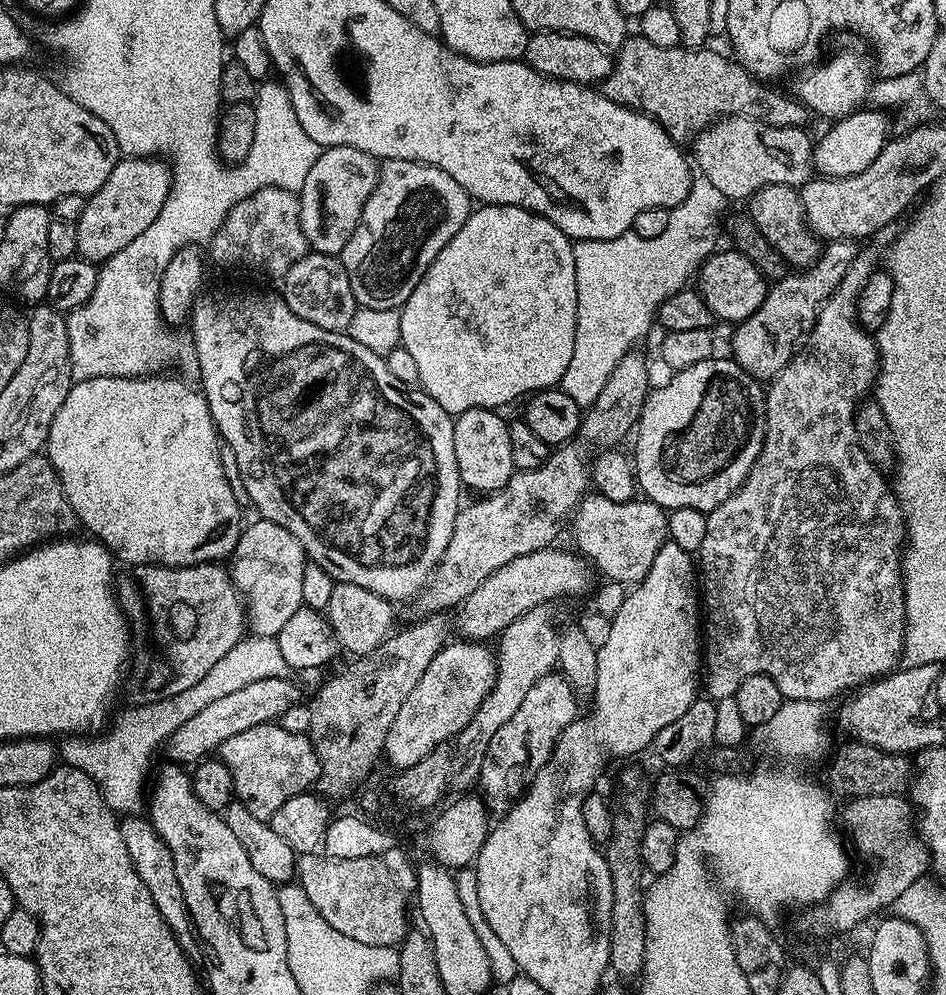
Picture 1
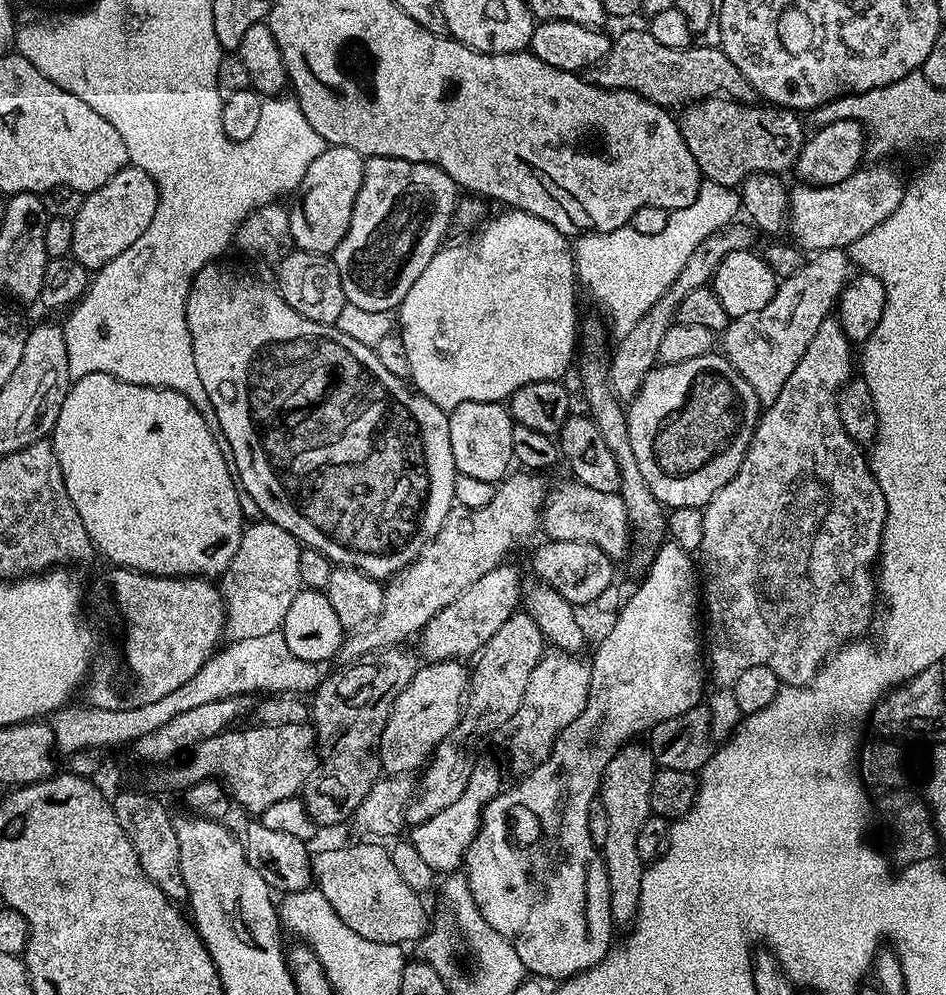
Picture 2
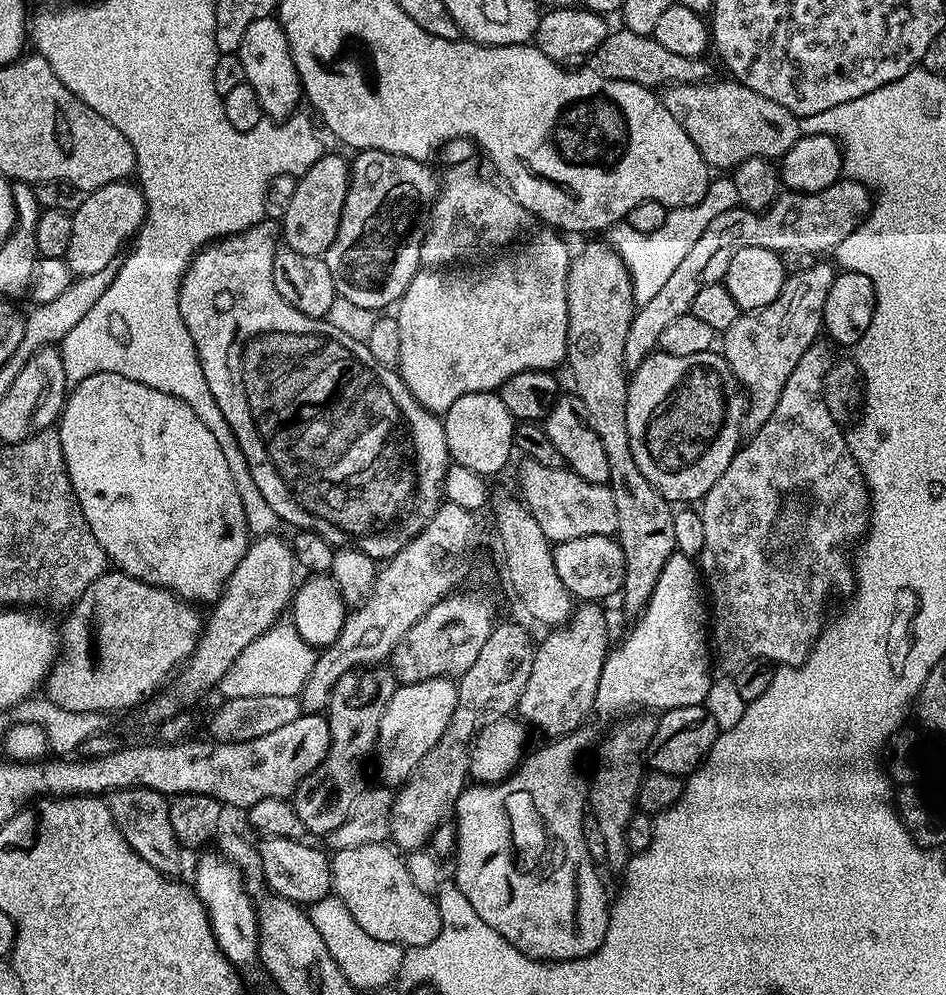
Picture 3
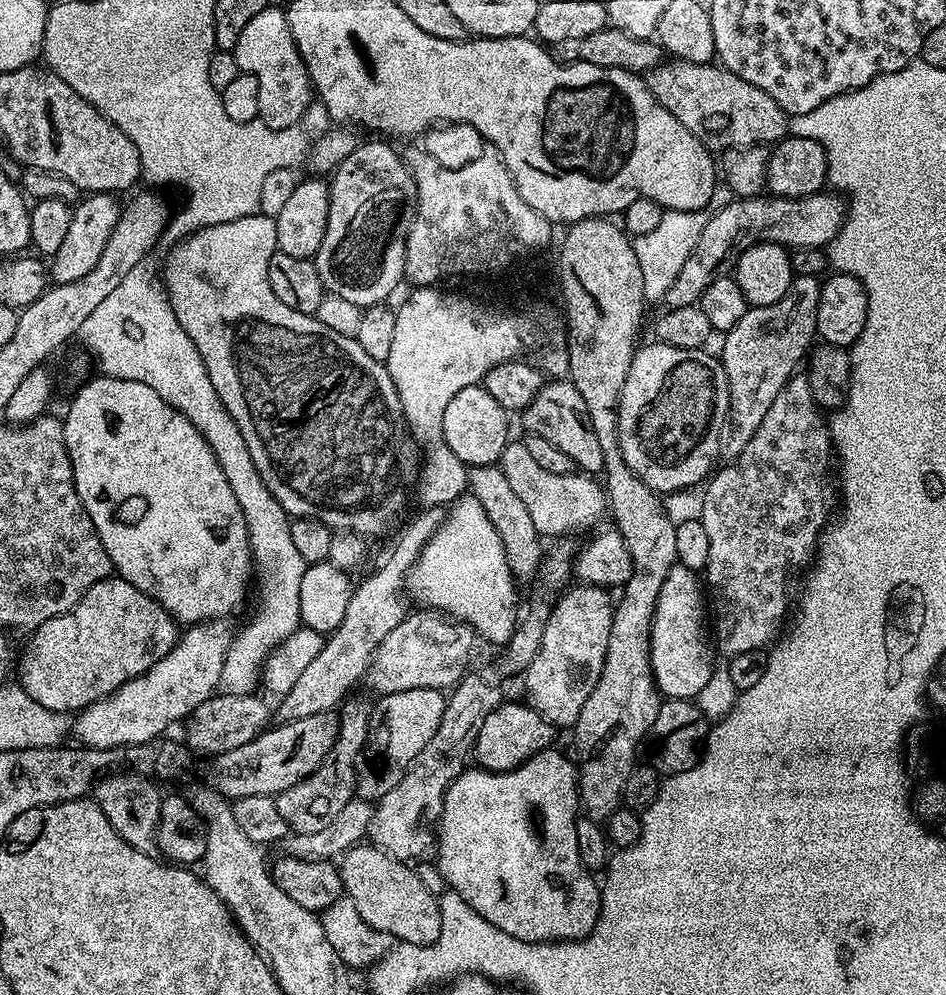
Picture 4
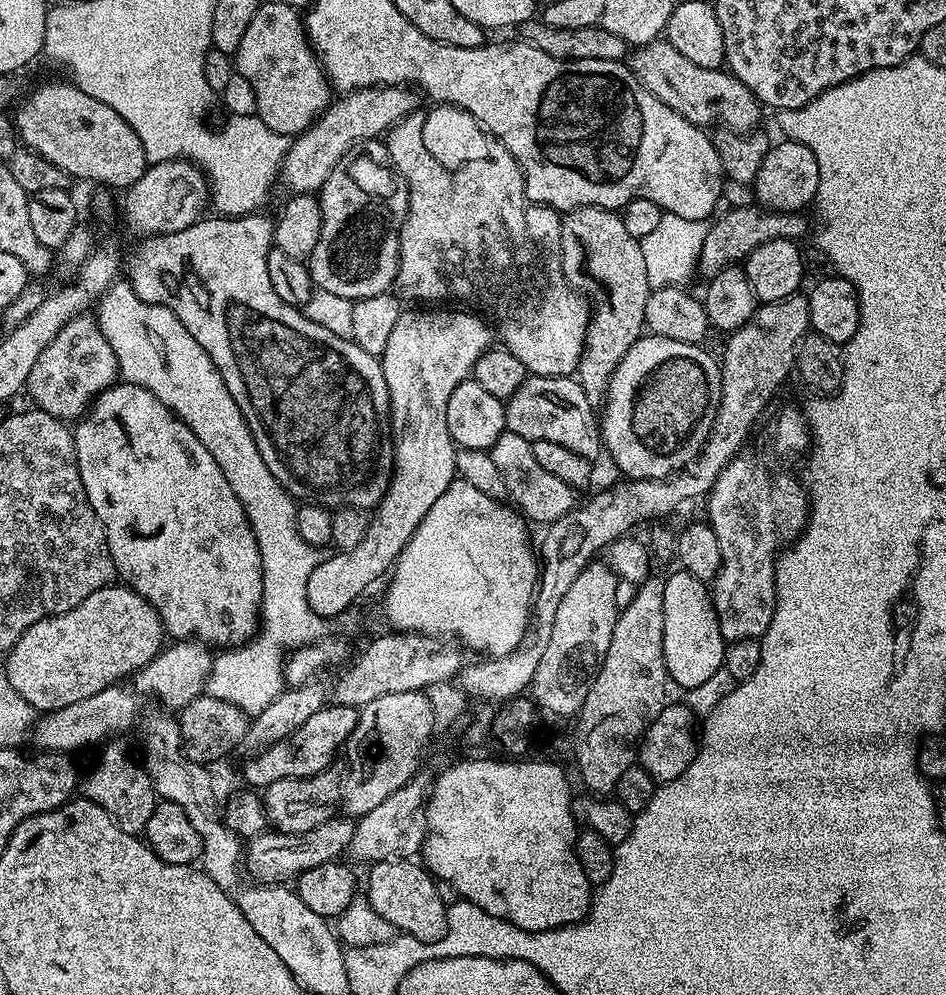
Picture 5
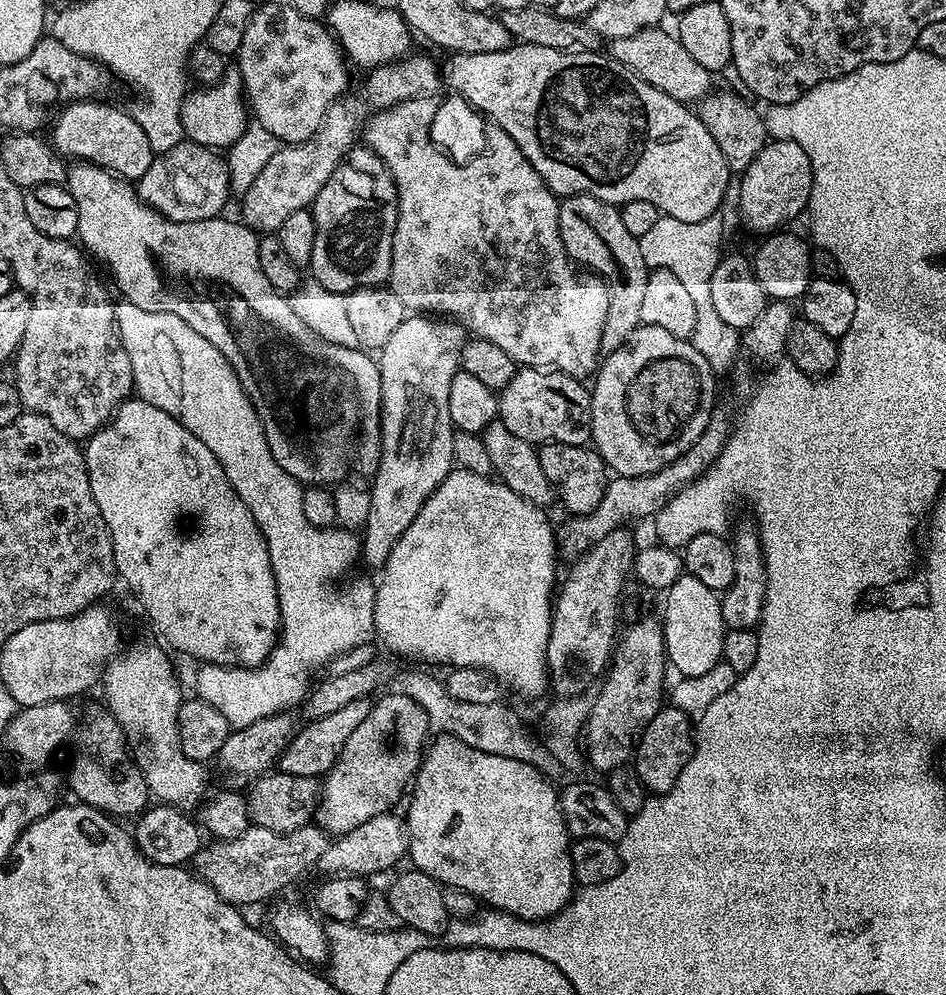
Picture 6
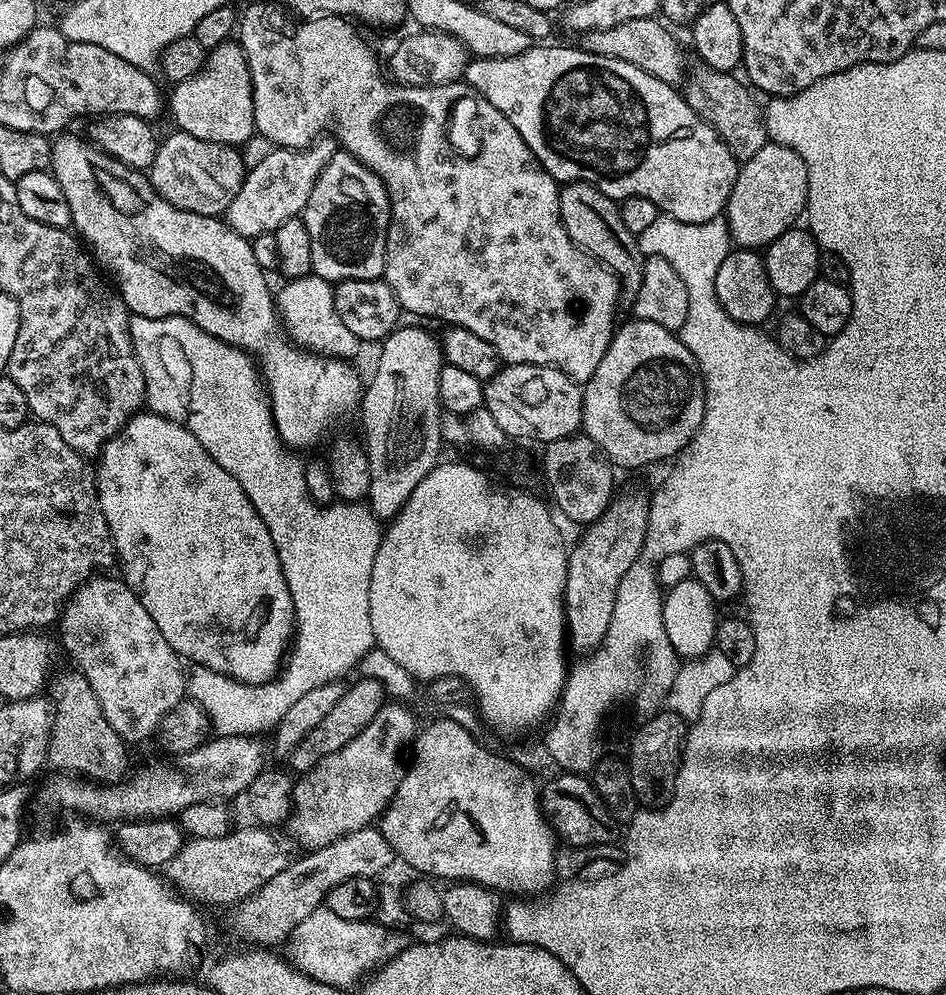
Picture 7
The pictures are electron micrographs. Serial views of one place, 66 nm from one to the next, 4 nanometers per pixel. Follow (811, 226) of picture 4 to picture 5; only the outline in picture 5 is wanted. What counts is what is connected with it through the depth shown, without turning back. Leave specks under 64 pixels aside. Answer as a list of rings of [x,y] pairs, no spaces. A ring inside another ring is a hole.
[[[763,206],[755,207],[732,208],[725,216],[717,215],[711,221],[706,242],[702,244],[702,254],[698,265],[699,275],[711,278],[722,270],[739,265],[747,260],[755,248],[762,246],[762,242],[770,242],[771,240],[799,241],[800,236],[804,236],[808,232],[808,220],[800,212],[773,212]]]

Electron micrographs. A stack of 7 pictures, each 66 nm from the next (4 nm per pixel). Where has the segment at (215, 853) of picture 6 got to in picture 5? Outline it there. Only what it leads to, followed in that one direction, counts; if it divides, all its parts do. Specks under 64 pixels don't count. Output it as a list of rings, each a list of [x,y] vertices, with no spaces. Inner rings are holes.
[[[337,814],[331,820],[322,822],[322,826],[306,830],[302,834],[289,836],[286,832],[275,830],[263,832],[261,836],[251,837],[247,841],[247,871],[249,868],[252,871],[251,879],[261,884],[284,884],[314,866],[322,866],[331,860],[339,861],[347,851],[355,829],[355,823],[349,817]]]

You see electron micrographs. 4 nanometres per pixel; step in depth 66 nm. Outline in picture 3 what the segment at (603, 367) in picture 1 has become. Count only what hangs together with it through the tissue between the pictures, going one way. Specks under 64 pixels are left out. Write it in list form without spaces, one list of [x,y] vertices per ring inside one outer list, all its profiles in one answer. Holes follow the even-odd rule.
[[[712,182],[709,183],[702,202],[698,202],[694,206],[671,209],[666,222],[662,222],[662,226],[659,230],[654,230],[654,234],[638,234],[638,230],[634,230],[626,222],[621,222],[607,229],[606,240],[622,258],[622,262],[628,268],[633,285],[659,286],[670,279],[670,274],[674,274],[674,269],[680,265],[682,258],[686,258],[686,253],[694,247],[694,242],[698,242],[698,238],[702,238],[702,230],[706,230],[706,226],[710,226],[710,222],[714,222],[714,218],[718,218],[718,214],[735,208],[739,204],[740,199],[736,192],[731,190],[720,192],[716,182]]]

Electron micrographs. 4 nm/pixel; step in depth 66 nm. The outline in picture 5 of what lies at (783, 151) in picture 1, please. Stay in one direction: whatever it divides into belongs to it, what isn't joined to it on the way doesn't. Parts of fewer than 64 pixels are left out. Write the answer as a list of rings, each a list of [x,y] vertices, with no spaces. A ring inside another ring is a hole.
[[[667,38],[639,45],[627,57],[626,63],[638,82],[642,82],[642,86],[646,86],[646,90],[650,90],[658,102],[666,102],[670,110],[682,114],[682,118],[702,129],[708,130],[711,124],[720,123],[721,129],[748,134],[760,120],[760,101],[737,76],[727,70],[707,68],[690,62],[690,58],[685,58],[679,50],[670,46]]]

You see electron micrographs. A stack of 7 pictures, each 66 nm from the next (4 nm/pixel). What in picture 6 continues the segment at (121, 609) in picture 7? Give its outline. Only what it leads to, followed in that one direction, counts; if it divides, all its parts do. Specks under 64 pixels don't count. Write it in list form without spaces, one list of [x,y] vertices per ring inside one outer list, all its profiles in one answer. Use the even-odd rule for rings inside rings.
[[[136,644],[104,667],[102,688],[104,684],[104,700],[108,703],[105,705],[126,734],[128,748],[146,778],[149,793],[161,804],[196,810],[201,807],[208,788],[208,772],[204,769],[207,767],[182,754],[178,734],[178,710],[182,703],[180,684],[176,681],[172,660],[167,656],[169,653],[156,644]]]

